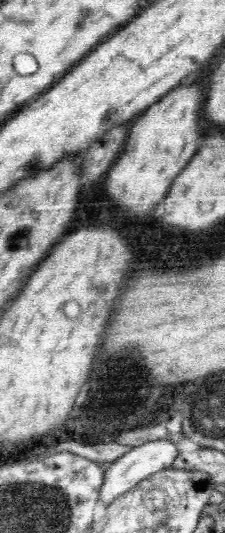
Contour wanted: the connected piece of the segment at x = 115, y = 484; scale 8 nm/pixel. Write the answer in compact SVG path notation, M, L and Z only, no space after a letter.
M163 438L133 447L127 453L113 459L112 463L105 466L104 481L99 493L100 501L107 506L111 505L114 499L136 487L143 479L170 468L174 459L176 459L177 453L176 444Z

